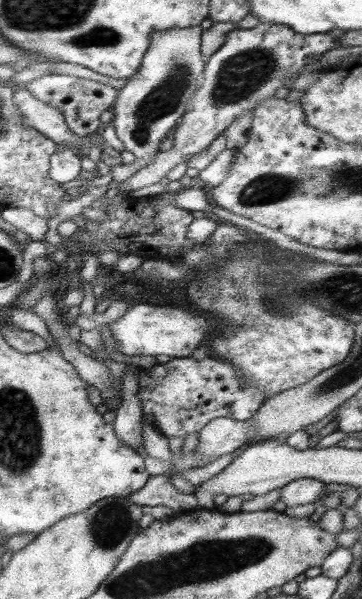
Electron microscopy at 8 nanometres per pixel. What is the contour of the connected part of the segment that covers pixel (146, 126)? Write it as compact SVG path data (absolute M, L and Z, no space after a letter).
M198 25L155 32L150 36L150 46L140 69L119 90L111 110L114 113L111 123L125 150L134 154L137 160L156 156L160 142L170 136L178 126L177 121L188 111L189 100L196 93L205 71L206 63L200 50L202 31Z

